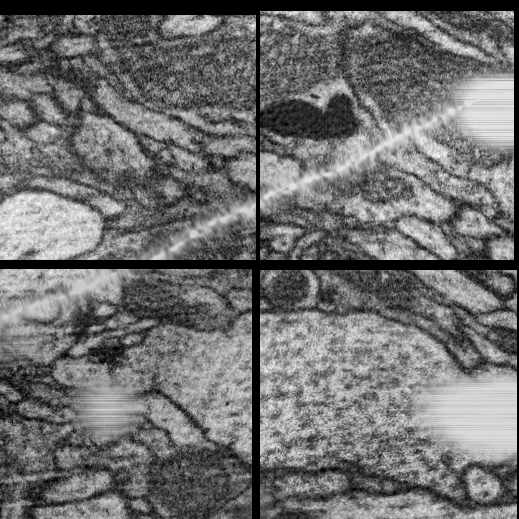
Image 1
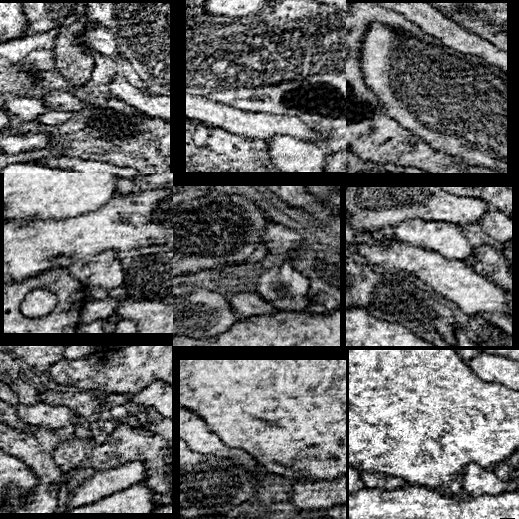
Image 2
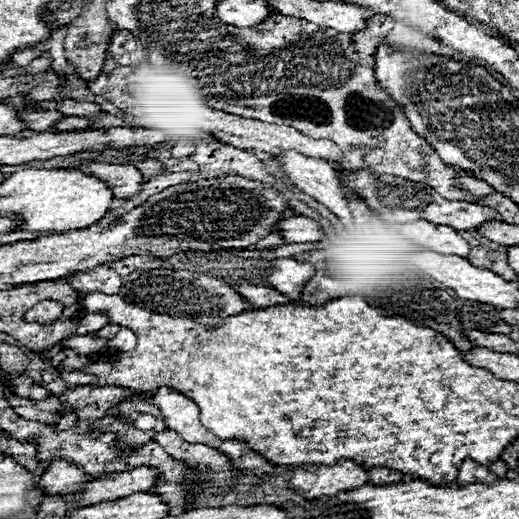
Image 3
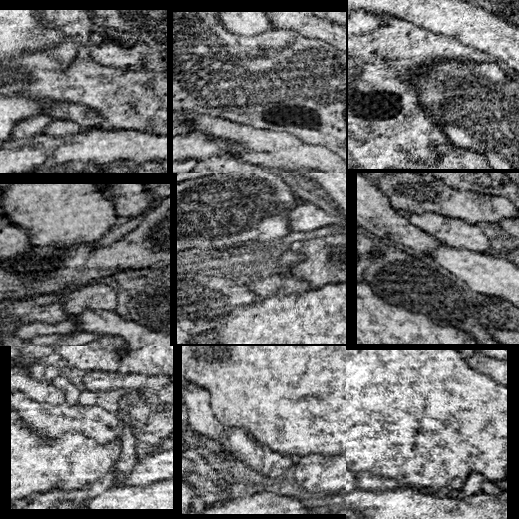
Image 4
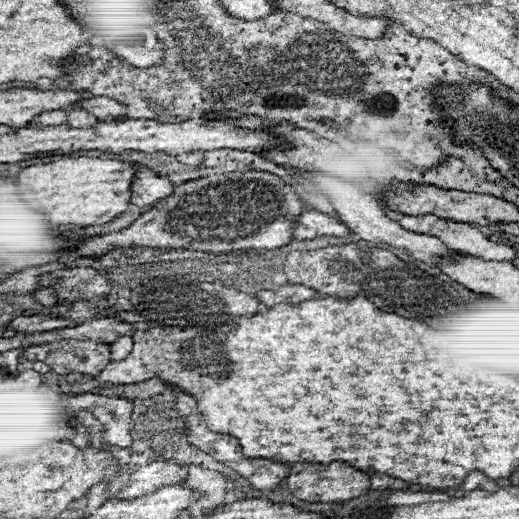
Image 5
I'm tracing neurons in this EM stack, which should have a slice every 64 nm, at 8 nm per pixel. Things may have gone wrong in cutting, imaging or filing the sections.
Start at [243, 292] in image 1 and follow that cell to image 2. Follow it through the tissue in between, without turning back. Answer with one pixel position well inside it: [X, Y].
[248, 305]

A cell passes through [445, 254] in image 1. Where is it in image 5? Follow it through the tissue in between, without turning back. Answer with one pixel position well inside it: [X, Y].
[458, 236]

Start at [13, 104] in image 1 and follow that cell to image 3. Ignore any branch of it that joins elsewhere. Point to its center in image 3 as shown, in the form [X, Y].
[41, 121]

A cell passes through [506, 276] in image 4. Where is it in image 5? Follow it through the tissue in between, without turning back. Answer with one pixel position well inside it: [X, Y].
[518, 290]

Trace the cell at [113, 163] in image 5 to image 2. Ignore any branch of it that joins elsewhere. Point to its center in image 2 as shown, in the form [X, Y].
[32, 182]

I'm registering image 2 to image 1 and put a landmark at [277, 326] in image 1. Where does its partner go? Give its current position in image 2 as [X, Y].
[269, 329]

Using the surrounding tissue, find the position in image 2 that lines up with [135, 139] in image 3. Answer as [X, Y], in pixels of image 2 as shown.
[136, 136]

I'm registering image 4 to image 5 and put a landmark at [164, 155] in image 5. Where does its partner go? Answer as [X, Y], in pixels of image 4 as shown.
[151, 165]

